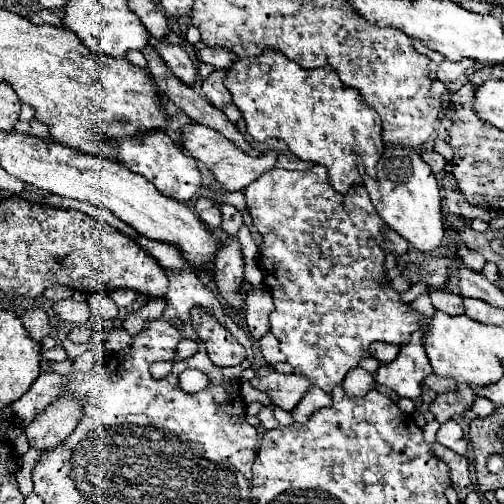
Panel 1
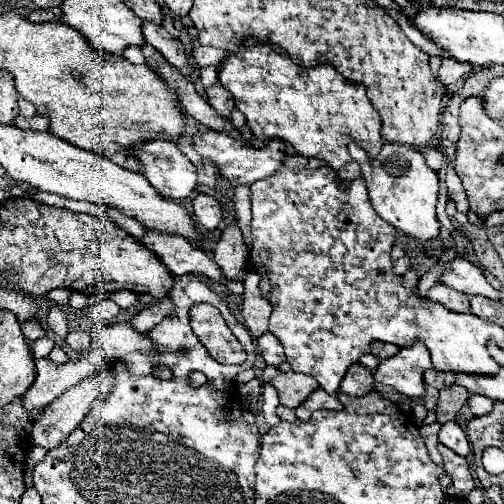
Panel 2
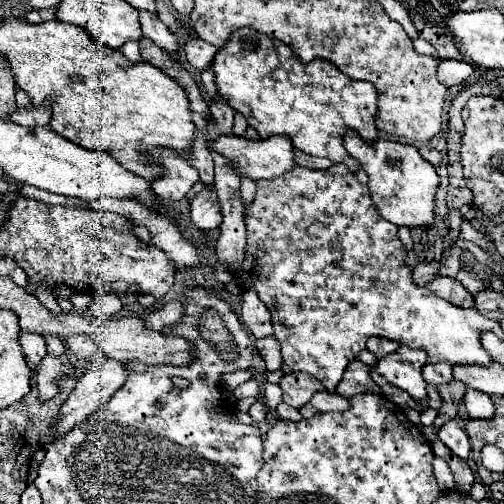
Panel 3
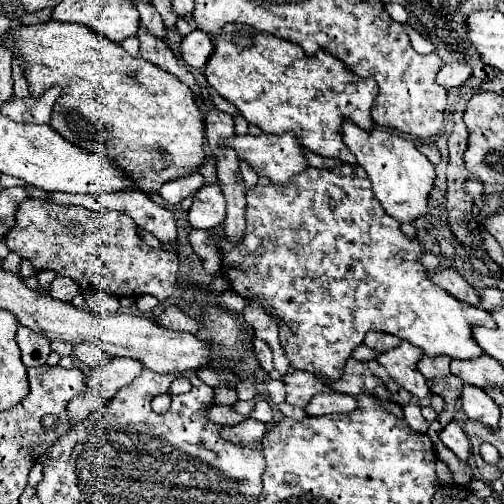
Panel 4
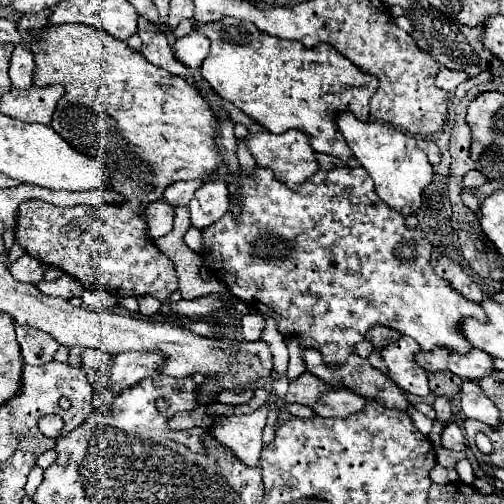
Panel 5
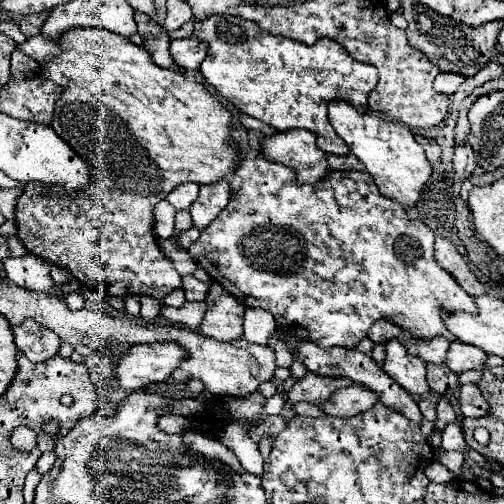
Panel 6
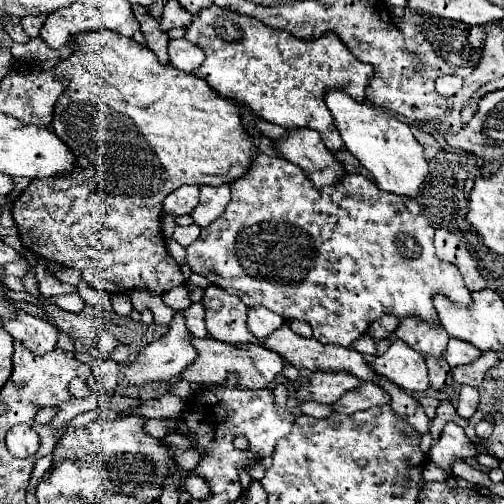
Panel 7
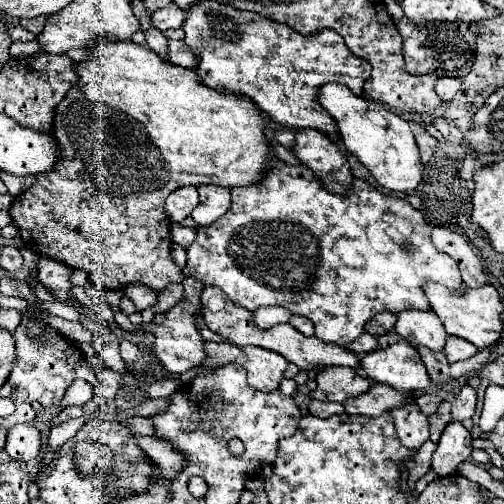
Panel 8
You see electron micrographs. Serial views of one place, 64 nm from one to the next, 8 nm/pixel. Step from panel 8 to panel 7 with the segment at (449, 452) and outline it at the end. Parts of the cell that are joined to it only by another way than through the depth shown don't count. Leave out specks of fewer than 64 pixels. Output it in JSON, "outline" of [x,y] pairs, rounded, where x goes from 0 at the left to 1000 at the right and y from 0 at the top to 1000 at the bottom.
{"outline":[[[901,837],[885,841],[873,873],[853,893],[853,909],[885,937],[897,937],[897,921],[905,909],[925,913],[925,909],[944,909],[944,905],[948,905],[948,893],[921,861],[921,849],[913,849]]]}

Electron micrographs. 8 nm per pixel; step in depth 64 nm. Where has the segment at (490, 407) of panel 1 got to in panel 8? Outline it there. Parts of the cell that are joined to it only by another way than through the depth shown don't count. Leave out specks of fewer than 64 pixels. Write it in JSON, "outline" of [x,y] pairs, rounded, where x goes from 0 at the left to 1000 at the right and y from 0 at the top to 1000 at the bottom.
{"outline":[[[925,762],[897,798],[897,829],[901,833],[937,829],[940,813],[944,813],[944,774]]]}

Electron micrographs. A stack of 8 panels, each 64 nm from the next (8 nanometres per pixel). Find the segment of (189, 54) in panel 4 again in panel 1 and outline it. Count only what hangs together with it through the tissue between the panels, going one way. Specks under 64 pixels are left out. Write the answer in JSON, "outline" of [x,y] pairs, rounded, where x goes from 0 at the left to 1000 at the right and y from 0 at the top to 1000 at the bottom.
{"outline":[[[425,91],[425,95],[405,95],[393,103],[393,115],[401,123],[413,123],[421,127],[425,135],[456,135],[472,115],[464,103],[448,99],[448,95],[437,95],[437,91]]]}

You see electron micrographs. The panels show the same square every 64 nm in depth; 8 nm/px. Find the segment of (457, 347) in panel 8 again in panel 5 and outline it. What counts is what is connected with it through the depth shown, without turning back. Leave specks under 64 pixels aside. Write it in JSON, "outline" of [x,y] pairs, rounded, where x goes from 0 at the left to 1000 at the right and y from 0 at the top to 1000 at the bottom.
{"outline":[[[937,694],[929,706],[905,706],[905,698],[897,698],[889,734],[917,754],[956,754],[980,738],[980,710],[956,694]]]}

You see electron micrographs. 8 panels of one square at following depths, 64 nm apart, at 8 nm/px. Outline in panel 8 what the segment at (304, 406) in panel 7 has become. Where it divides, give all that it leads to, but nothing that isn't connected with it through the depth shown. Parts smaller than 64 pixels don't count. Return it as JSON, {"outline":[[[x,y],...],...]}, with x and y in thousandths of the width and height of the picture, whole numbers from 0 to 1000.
{"outline":[[[619,794],[611,806],[615,821],[631,825],[631,829],[655,829],[663,821],[679,821],[683,806],[667,802],[667,798],[635,798],[635,794]]]}

